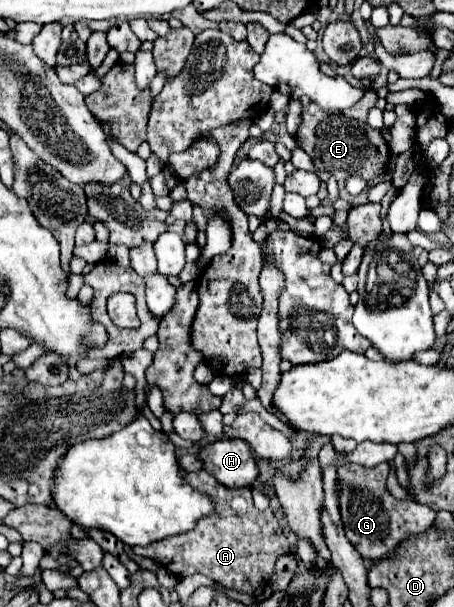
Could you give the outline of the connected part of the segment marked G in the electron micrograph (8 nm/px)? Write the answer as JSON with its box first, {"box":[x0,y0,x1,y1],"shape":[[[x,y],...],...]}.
{"box":[338,464,436,560],"shape":[[[340,464],[338,466],[338,496],[340,496],[340,516],[344,524],[346,538],[352,546],[362,554],[362,558],[378,560],[386,558],[390,550],[394,550],[406,536],[426,532],[436,512],[428,506],[410,502],[410,500],[396,500],[386,490],[386,478],[390,472],[390,464],[378,464],[374,468],[366,468],[360,464]]]}

